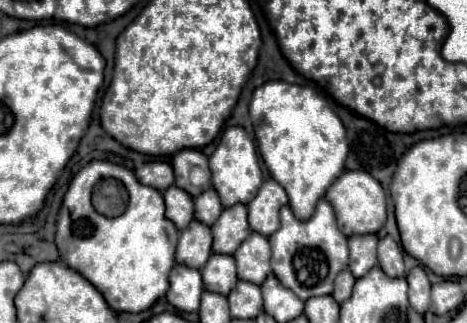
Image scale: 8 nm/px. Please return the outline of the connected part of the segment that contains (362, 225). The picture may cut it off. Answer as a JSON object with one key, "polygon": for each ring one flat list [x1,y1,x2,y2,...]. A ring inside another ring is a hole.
{"polygon":[[346,170,326,192,326,200,332,204,338,228,342,234,376,234,386,222,386,194,380,182,362,170]]}

